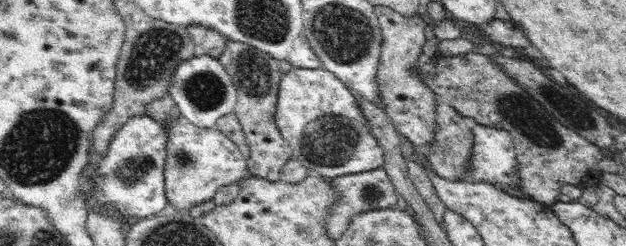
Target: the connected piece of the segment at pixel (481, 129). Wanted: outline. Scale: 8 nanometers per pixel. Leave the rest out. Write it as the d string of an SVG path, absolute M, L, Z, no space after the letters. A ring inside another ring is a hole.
M476 125L471 129L473 132L474 146L471 150L471 162L466 163L465 181L470 183L483 183L510 190L521 190L520 174L525 169L519 164L516 156L515 142L506 130L499 127L488 127L487 125Z

